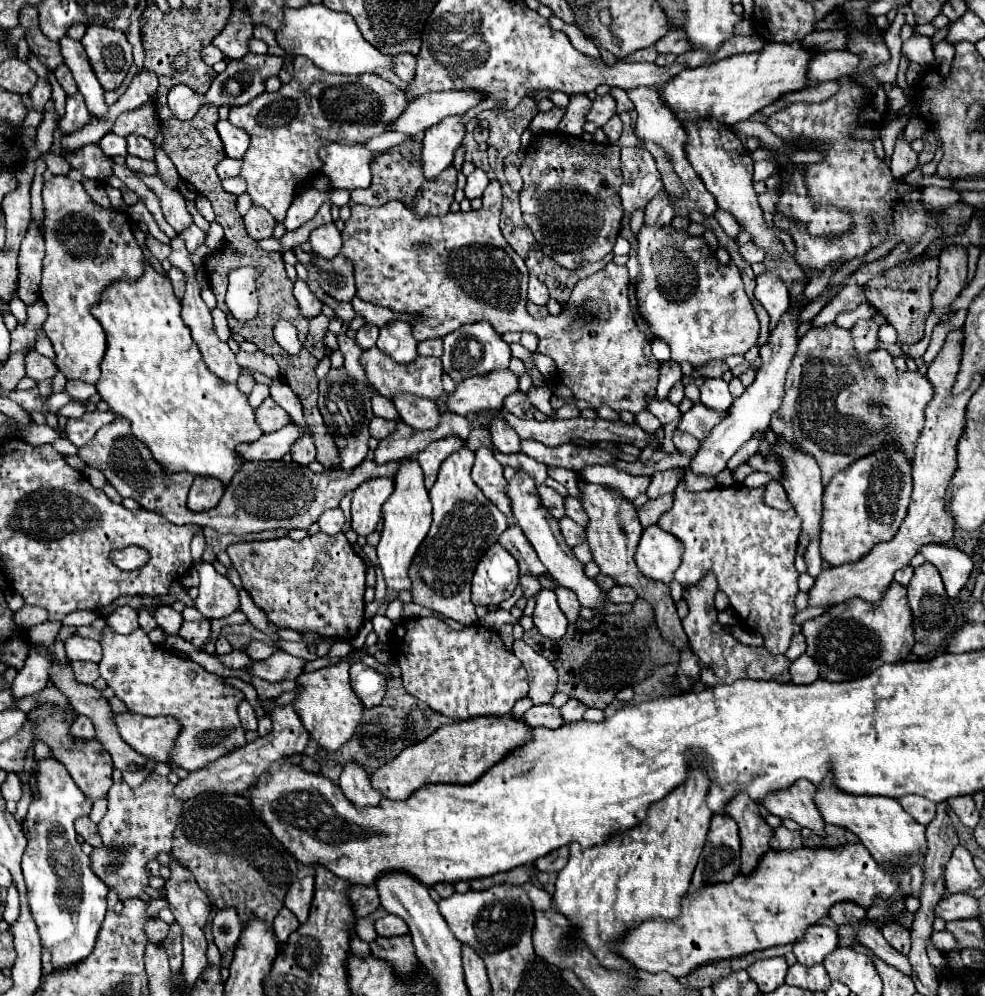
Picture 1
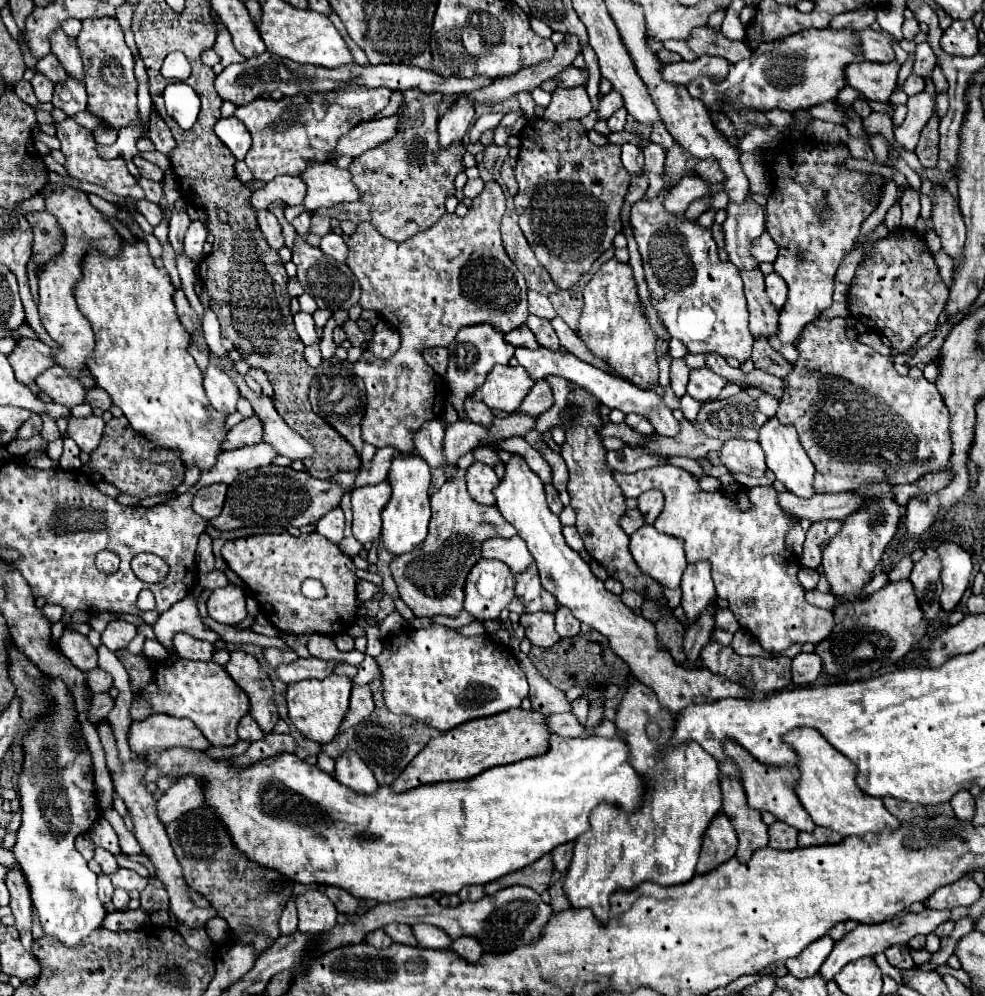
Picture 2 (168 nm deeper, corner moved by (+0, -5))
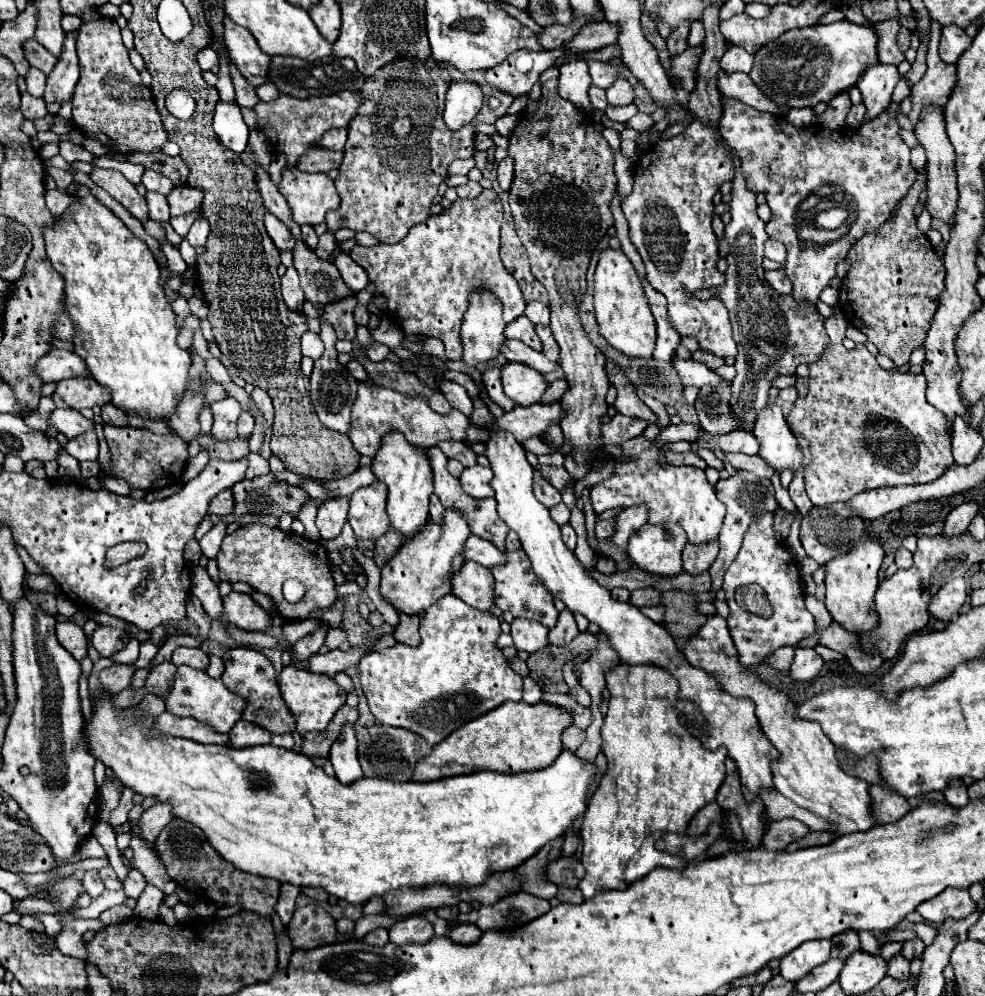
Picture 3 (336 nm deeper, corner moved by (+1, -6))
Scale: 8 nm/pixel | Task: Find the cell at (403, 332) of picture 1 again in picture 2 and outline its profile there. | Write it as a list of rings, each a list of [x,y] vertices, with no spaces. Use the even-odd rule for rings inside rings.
[[[380,322],[374,326],[374,338],[370,342],[370,350],[378,356],[378,358],[392,358],[400,348],[400,334],[396,334],[394,328],[390,328],[388,324]]]

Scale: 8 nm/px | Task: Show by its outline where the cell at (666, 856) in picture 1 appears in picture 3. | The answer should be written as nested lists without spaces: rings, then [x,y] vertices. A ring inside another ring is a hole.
[[[619,663],[617,667],[613,667],[611,673],[607,673],[607,689],[611,693],[609,697],[609,709],[607,709],[607,715],[605,715],[605,723],[603,723],[603,731],[601,731],[601,737],[603,737],[603,755],[607,757],[607,771],[605,771],[605,777],[601,779],[597,791],[593,793],[589,805],[587,805],[587,813],[583,817],[583,827],[581,827],[581,839],[583,839],[583,865],[587,869],[587,875],[579,881],[579,889],[583,891],[583,897],[585,899],[591,899],[595,893],[599,891],[611,891],[611,889],[627,889],[633,881],[645,877],[651,869],[655,867],[669,867],[669,869],[683,869],[687,865],[687,861],[683,857],[677,857],[677,855],[671,855],[671,853],[665,853],[661,849],[657,849],[657,841],[661,839],[663,833],[667,831],[675,831],[675,833],[685,833],[687,829],[687,823],[689,819],[703,807],[707,805],[709,801],[715,799],[717,795],[717,789],[721,787],[723,779],[725,779],[725,757],[727,757],[727,751],[725,747],[719,747],[715,751],[709,751],[703,747],[701,739],[695,737],[679,719],[685,717],[687,723],[699,723],[699,725],[705,725],[705,719],[703,719],[703,713],[699,711],[699,707],[693,703],[693,701],[685,701],[685,699],[679,699],[679,681],[675,681],[675,677],[667,671],[663,671],[661,667],[647,667],[647,665],[625,665],[625,663]]]

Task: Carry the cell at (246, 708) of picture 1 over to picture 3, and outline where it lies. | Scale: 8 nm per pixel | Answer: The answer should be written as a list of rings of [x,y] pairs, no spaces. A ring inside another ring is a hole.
[[[239,721],[235,727],[229,731],[229,741],[233,747],[251,747],[251,745],[265,745],[271,743],[271,733],[255,723],[249,721]]]

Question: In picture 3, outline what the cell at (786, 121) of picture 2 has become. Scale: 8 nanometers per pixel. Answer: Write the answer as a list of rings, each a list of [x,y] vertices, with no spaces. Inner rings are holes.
[[[689,47],[681,55],[669,57],[671,63],[671,81],[677,81],[685,91],[695,89],[695,69],[699,63],[699,55],[703,55],[703,47]]]

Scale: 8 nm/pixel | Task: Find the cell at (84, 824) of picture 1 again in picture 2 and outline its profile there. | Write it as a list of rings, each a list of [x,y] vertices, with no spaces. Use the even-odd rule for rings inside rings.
[[[98,846],[94,848],[94,860],[102,866],[102,872],[104,872],[104,874],[112,874],[112,872],[118,868],[114,854],[110,854],[108,850],[102,850],[102,848],[98,848]]]

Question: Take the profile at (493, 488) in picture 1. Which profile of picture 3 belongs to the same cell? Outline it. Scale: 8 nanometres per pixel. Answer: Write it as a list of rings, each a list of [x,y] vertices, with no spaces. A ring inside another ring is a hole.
[[[475,465],[475,467],[463,469],[463,473],[459,477],[459,483],[461,483],[461,487],[467,495],[483,499],[483,497],[493,497],[493,489],[489,485],[491,479],[493,479],[491,467]]]

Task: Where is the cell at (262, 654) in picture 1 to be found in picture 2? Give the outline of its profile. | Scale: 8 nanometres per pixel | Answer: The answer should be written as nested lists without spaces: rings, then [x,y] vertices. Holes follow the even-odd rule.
[[[266,648],[266,650],[264,650],[264,658],[266,658],[266,662],[268,662],[272,668],[276,668],[278,664],[284,664],[284,662],[292,662],[292,660],[296,660],[298,656],[296,656],[296,652],[292,652],[292,650]]]

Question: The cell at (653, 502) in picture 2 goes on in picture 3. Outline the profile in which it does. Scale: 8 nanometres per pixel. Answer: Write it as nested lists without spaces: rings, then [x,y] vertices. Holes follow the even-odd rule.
[[[645,505],[629,507],[627,511],[621,511],[615,517],[615,535],[611,537],[611,543],[625,551],[627,549],[627,539],[631,537],[631,533],[635,533],[645,523],[647,523],[647,509],[645,509]]]

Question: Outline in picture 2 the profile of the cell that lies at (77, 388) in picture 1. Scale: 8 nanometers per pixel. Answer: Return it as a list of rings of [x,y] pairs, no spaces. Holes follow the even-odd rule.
[[[98,386],[86,392],[84,402],[86,402],[86,404],[90,404],[92,408],[100,408],[100,410],[108,410],[108,408],[112,406],[110,396],[108,396],[108,394],[106,394],[102,388],[98,388]]]

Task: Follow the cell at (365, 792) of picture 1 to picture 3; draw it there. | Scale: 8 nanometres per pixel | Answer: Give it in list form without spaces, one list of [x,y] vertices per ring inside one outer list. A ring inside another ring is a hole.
[[[343,727],[339,739],[335,739],[329,759],[335,767],[335,777],[343,783],[349,785],[357,779],[363,777],[363,771],[357,761],[357,739],[355,739],[355,727]]]

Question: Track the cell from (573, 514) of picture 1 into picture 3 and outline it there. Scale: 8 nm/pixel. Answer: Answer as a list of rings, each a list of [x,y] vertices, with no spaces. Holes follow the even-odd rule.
[[[559,503],[559,505],[551,507],[551,509],[549,509],[549,513],[551,513],[551,517],[553,517],[559,525],[569,523],[569,509],[567,509],[567,505],[565,505],[565,503]]]

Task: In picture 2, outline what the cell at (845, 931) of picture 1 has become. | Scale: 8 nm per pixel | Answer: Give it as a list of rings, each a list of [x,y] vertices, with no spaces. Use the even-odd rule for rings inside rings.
[[[926,908],[920,914],[902,914],[896,916],[888,922],[880,922],[880,924],[858,924],[852,932],[848,932],[842,940],[838,940],[834,944],[834,950],[830,952],[830,956],[826,958],[826,962],[820,968],[820,976],[824,976],[824,980],[832,980],[850,960],[858,960],[864,956],[876,956],[878,952],[882,952],[884,948],[892,946],[892,944],[906,944],[910,938],[914,938],[916,934],[930,934],[934,932],[942,922],[950,920],[950,910],[932,910]]]

